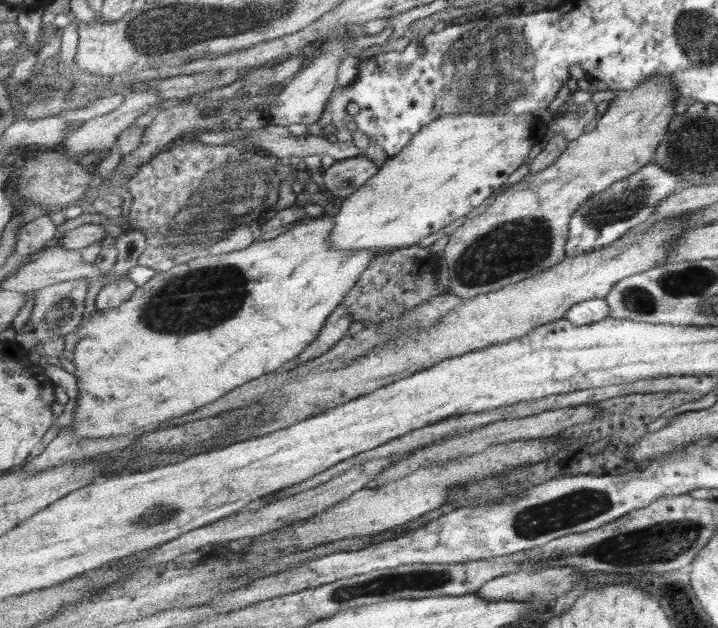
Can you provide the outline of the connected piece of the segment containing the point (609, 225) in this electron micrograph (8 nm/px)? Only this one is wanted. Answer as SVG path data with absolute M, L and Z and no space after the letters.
M651 161L634 175L615 182L606 191L595 194L574 212L570 222L570 239L566 246L567 257L579 256L601 246L613 244L615 240L626 236L631 229L642 225L643 221L652 219L655 203L669 193L679 191L681 187L683 184L675 176L675 172Z

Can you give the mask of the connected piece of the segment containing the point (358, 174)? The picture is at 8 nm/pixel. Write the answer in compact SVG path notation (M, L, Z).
M363 154L341 161L336 160L318 179L322 190L328 195L345 199L361 186L367 185L369 179L379 170L379 166Z

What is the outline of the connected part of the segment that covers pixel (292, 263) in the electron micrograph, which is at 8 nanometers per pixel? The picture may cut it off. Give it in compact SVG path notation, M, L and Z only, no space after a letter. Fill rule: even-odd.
M335 216L312 218L306 224L301 222L287 232L269 240L254 241L243 249L220 255L206 254L203 257L195 257L187 264L175 265L171 270L158 271L142 287L137 287L131 299L123 304L108 308L95 309L89 319L83 321L78 332L81 340L75 351L76 389L78 391L77 406L71 425L73 434L77 438L113 438L123 436L135 428L145 428L151 424L161 424L165 420L181 418L185 414L191 414L202 406L215 402L221 396L225 396L231 390L247 384L250 380L261 378L264 374L275 372L289 360L295 360L323 330L329 315L341 304L347 293L361 278L363 271L367 270L371 262L381 254L377 248L359 250L342 250L330 246L331 231L335 228Z

